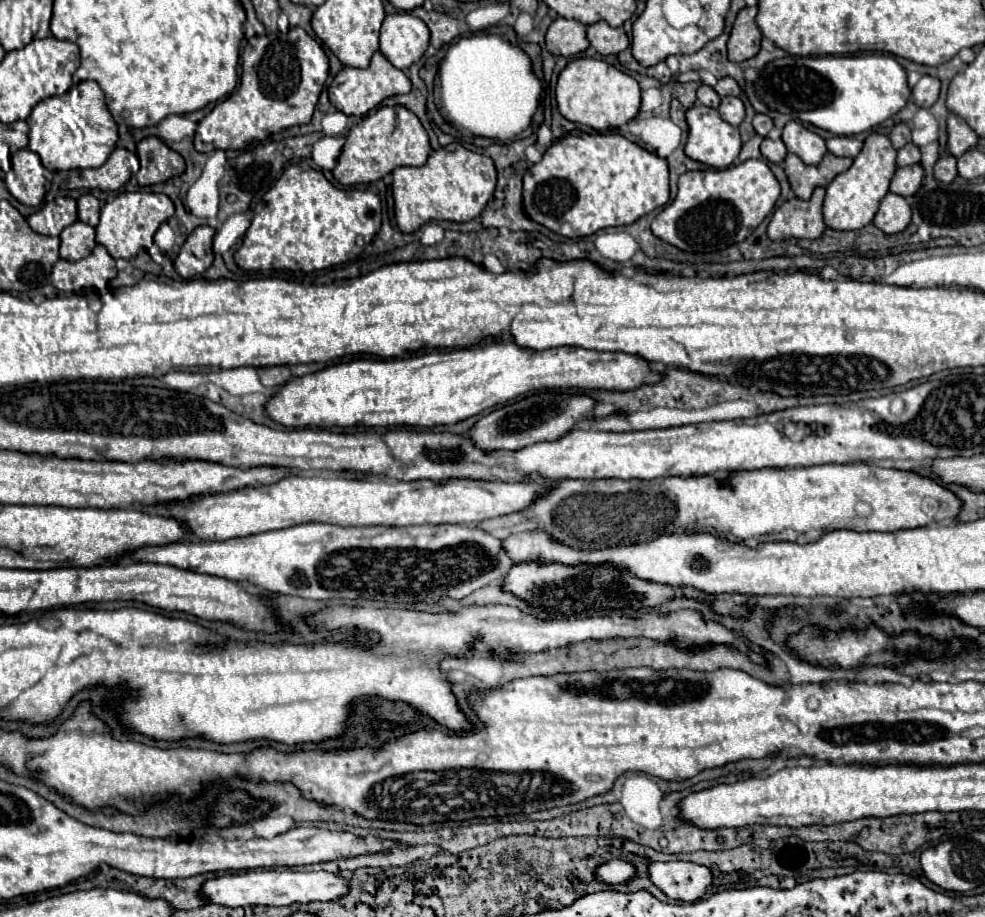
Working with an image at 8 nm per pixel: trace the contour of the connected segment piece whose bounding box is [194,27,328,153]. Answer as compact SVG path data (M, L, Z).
M296 27L286 33L282 41L268 43L268 59L266 59L266 35L264 37L252 37L248 39L244 53L242 53L242 73L244 73L244 85L240 77L240 89L236 89L224 103L218 103L202 121L198 123L194 135L194 147L200 153L208 153L216 149L242 150L252 141L264 141L270 137L270 133L278 133L286 127L304 125L310 123L314 107L318 103L320 91L328 79L328 57L322 49L322 45L310 37L304 29Z

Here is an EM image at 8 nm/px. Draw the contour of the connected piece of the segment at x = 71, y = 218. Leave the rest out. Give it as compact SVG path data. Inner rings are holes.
M56 197L54 207L50 209L50 213L52 213L52 221L50 221L48 225L46 225L46 223L40 223L36 213L32 215L32 217L36 217L34 221L32 221L32 217L30 217L32 229L34 229L36 233L42 233L42 235L60 235L60 231L62 231L64 227L68 227L68 225L72 225L74 221L78 221L76 205L72 205L70 199ZM40 225L44 225L44 227L40 227Z

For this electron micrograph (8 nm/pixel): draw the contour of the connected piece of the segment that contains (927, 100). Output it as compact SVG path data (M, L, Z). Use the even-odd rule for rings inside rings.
M924 75L914 87L912 87L912 99L918 107L932 107L940 95L940 79Z

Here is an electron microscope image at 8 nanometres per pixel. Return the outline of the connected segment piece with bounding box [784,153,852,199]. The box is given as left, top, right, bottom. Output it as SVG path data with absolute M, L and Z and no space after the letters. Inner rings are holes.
M788 153L784 159L788 181L800 199L810 199L814 187L818 185L826 187L836 175L844 173L850 165L852 165L852 159L836 157L832 153L826 153L820 165L804 165L800 157L796 157L794 153Z

